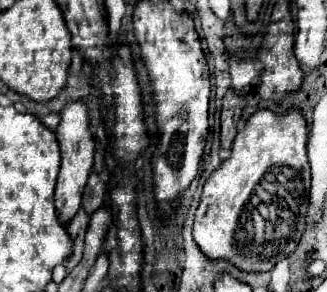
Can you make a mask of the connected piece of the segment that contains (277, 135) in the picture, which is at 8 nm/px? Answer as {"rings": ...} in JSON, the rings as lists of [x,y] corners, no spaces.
{"rings":[[[289,108],[283,114],[275,114],[273,110],[257,110],[245,122],[245,128],[237,132],[233,140],[229,158],[207,178],[199,208],[195,212],[193,238],[199,248],[203,248],[205,256],[227,258],[241,270],[257,272],[271,270],[281,258],[297,248],[297,242],[301,240],[305,228],[311,186],[311,170],[305,144],[307,122],[299,108]]]}

